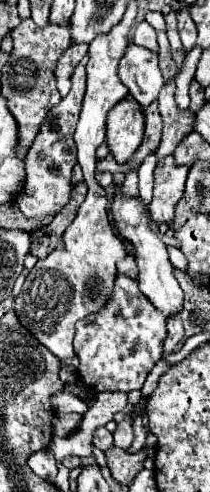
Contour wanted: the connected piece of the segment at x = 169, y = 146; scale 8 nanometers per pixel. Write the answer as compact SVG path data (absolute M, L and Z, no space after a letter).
M170 77L158 97L158 109L164 121L158 159L162 159L162 155L170 155L176 149L176 145L194 129L194 115L182 115L182 111L176 107L174 93L176 93L176 79Z

